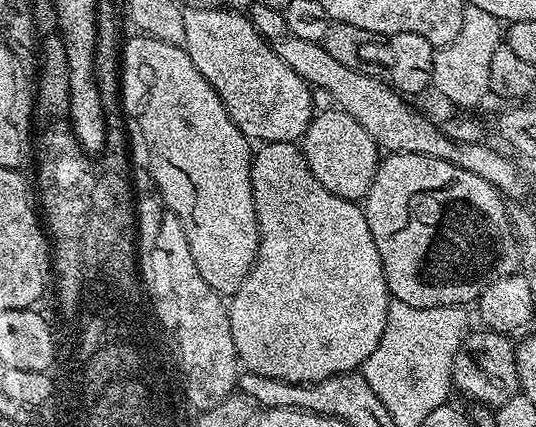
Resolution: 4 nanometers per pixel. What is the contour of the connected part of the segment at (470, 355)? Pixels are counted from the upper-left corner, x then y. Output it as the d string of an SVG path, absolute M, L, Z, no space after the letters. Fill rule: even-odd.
M481 330L482 332L471 331L462 339L462 345L456 350L454 361L450 367L450 379L453 387L458 388L473 403L478 406L485 406L491 410L498 409L500 405L508 401L520 392L518 386L518 371L516 370L516 347L515 341L509 335L493 330Z

